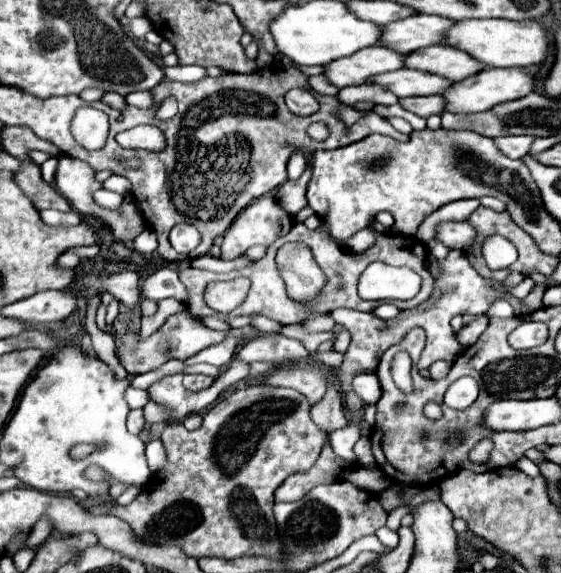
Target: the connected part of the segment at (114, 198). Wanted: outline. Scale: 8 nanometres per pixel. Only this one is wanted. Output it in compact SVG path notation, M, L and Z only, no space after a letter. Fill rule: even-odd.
M101 188L94 193L93 199L98 205L102 207L118 209L123 200L123 196Z

